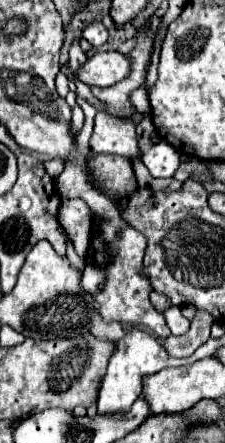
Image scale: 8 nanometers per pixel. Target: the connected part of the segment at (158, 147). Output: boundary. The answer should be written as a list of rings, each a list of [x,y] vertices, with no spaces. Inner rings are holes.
[[[143,118],[137,124],[137,142],[139,142],[139,158],[149,168],[153,178],[171,178],[179,166],[179,152],[171,148],[165,140],[153,144],[151,134],[155,132],[155,126],[149,118]]]

